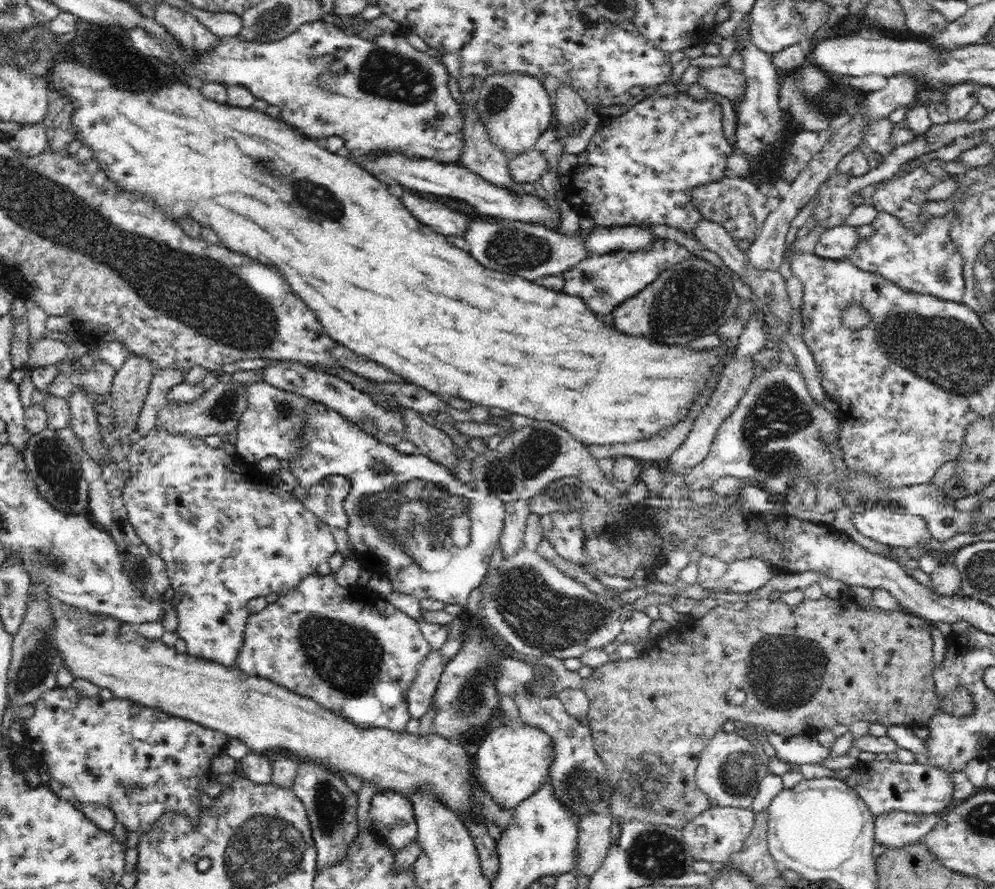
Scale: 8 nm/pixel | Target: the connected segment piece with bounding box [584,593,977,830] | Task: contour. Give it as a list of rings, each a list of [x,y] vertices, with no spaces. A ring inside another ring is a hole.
[[[769,593],[764,595],[763,598],[762,596],[746,598],[746,601],[719,602],[718,606],[709,610],[700,619],[687,616],[660,635],[660,638],[656,642],[652,642],[646,650],[643,649],[641,654],[634,656],[634,658],[607,662],[604,666],[593,669],[593,673],[585,680],[584,690],[589,699],[586,717],[593,736],[594,753],[600,759],[600,764],[604,765],[604,782],[609,786],[607,813],[612,817],[612,820],[616,820],[621,825],[631,824],[635,820],[646,825],[666,825],[682,830],[688,822],[700,816],[703,811],[708,810],[710,798],[698,786],[695,781],[695,774],[702,751],[712,740],[712,737],[719,730],[722,730],[722,726],[728,720],[738,720],[738,722],[755,725],[767,734],[776,731],[784,735],[794,735],[800,733],[799,730],[796,730],[796,724],[804,722],[804,720],[812,720],[812,724],[816,724],[817,727],[818,724],[832,727],[836,724],[849,725],[856,720],[865,720],[870,723],[878,722],[887,727],[913,728],[914,726],[927,726],[928,721],[936,713],[949,714],[952,717],[967,717],[972,716],[977,711],[977,704],[974,701],[972,691],[968,691],[960,682],[942,695],[938,692],[933,677],[935,642],[933,641],[929,620],[918,617],[900,607],[898,610],[886,611],[872,604],[866,607],[860,606],[850,596],[846,596],[842,600],[829,597],[821,597],[818,600],[805,598],[796,606],[790,606],[782,598],[774,598]],[[836,608],[842,608],[844,614],[836,615]]]

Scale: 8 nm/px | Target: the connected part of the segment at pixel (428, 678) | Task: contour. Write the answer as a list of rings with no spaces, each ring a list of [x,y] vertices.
[[[430,651],[420,667],[410,694],[409,709],[413,718],[424,716],[434,702],[435,694],[441,682],[442,659],[440,652]]]

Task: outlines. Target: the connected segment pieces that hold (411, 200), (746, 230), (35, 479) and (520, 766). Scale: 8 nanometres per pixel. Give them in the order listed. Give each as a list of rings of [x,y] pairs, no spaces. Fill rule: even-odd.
[[[402,192],[404,204],[420,221],[431,226],[438,234],[446,236],[460,236],[467,238],[468,229],[471,228],[472,216],[460,214],[436,202],[430,197],[417,196],[411,192]]]
[[[735,174],[722,177],[722,180],[695,190],[695,203],[704,214],[704,219],[725,226],[725,229],[738,241],[752,244],[760,234],[762,225],[771,216],[771,198],[764,194],[756,182]]]
[[[46,426],[33,433],[25,456],[26,476],[36,489],[36,496],[66,517],[75,517],[89,510],[89,484],[83,478],[83,469],[77,452],[55,428]]]
[[[522,721],[503,724],[490,731],[480,742],[476,752],[474,780],[478,780],[481,790],[490,794],[502,810],[515,809],[540,788],[548,775],[548,761],[545,755],[549,735],[539,727],[531,727]]]

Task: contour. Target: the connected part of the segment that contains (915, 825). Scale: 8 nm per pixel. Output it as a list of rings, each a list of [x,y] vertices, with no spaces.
[[[894,809],[877,816],[876,841],[887,847],[902,847],[924,840],[937,826],[945,812],[909,813]]]

